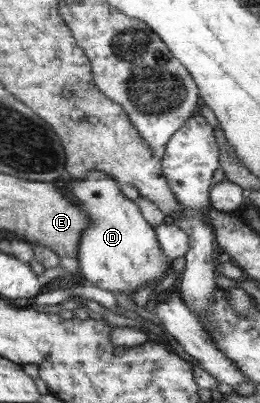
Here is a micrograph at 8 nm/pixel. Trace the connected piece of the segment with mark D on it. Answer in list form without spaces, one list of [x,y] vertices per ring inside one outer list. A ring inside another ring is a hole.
[[[93,170],[90,173],[85,173],[85,178],[81,178],[81,180],[65,179],[65,181],[60,181],[58,184],[81,207],[85,207],[89,219],[92,220],[92,225],[85,229],[84,235],[81,237],[80,249],[78,251],[79,275],[87,283],[90,282],[101,289],[107,289],[113,295],[116,293],[126,293],[133,299],[135,291],[140,289],[143,284],[157,279],[159,283],[163,277],[169,274],[167,270],[171,267],[173,259],[169,259],[165,255],[165,251],[161,247],[156,235],[156,228],[149,225],[149,222],[143,219],[141,210],[137,209],[135,202],[121,191],[120,184],[116,179],[113,179],[109,174],[105,174],[105,172]]]

